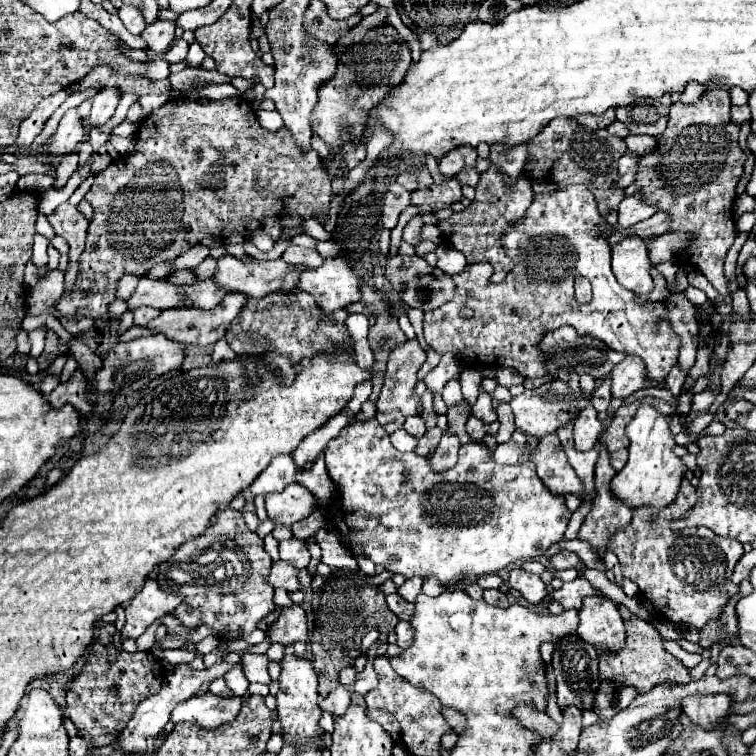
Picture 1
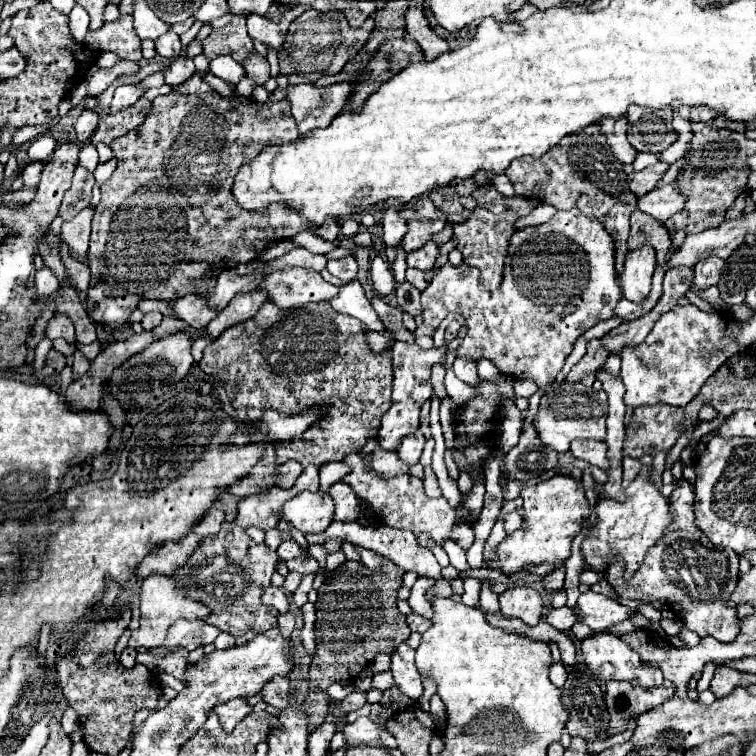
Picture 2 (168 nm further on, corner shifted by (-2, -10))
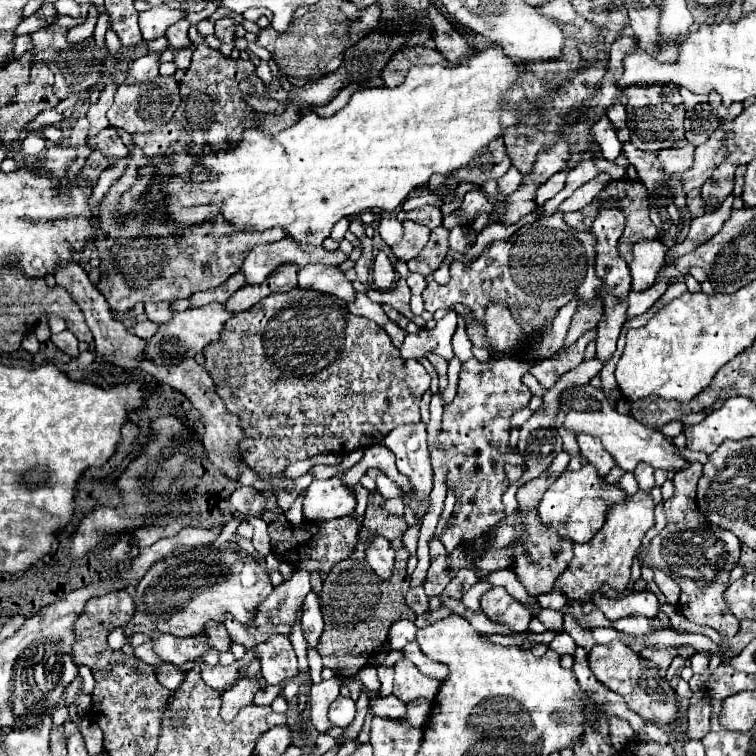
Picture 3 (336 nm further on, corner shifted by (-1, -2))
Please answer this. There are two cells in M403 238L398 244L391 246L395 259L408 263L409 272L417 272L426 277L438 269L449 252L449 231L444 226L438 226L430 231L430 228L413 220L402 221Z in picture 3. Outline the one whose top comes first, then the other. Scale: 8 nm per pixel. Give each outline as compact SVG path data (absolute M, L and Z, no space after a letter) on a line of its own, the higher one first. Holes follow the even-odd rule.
M413 220L402 221L403 238L398 244L391 246L395 259L408 262L420 254L430 237L430 228Z
M444 226L431 230L429 240L420 254L408 260L409 272L417 272L426 277L438 269L446 258L449 249L449 231Z

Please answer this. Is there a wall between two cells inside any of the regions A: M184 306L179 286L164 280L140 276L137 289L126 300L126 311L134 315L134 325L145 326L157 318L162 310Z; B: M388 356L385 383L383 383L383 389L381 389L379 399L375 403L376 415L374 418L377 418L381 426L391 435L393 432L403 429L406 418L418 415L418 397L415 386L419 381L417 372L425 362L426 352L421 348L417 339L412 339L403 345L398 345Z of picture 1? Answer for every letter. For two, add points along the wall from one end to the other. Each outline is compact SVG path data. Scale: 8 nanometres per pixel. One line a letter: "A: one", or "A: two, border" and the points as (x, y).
A: two, border (160, 311), (148, 305), (140, 305), (132, 313)
B: one

